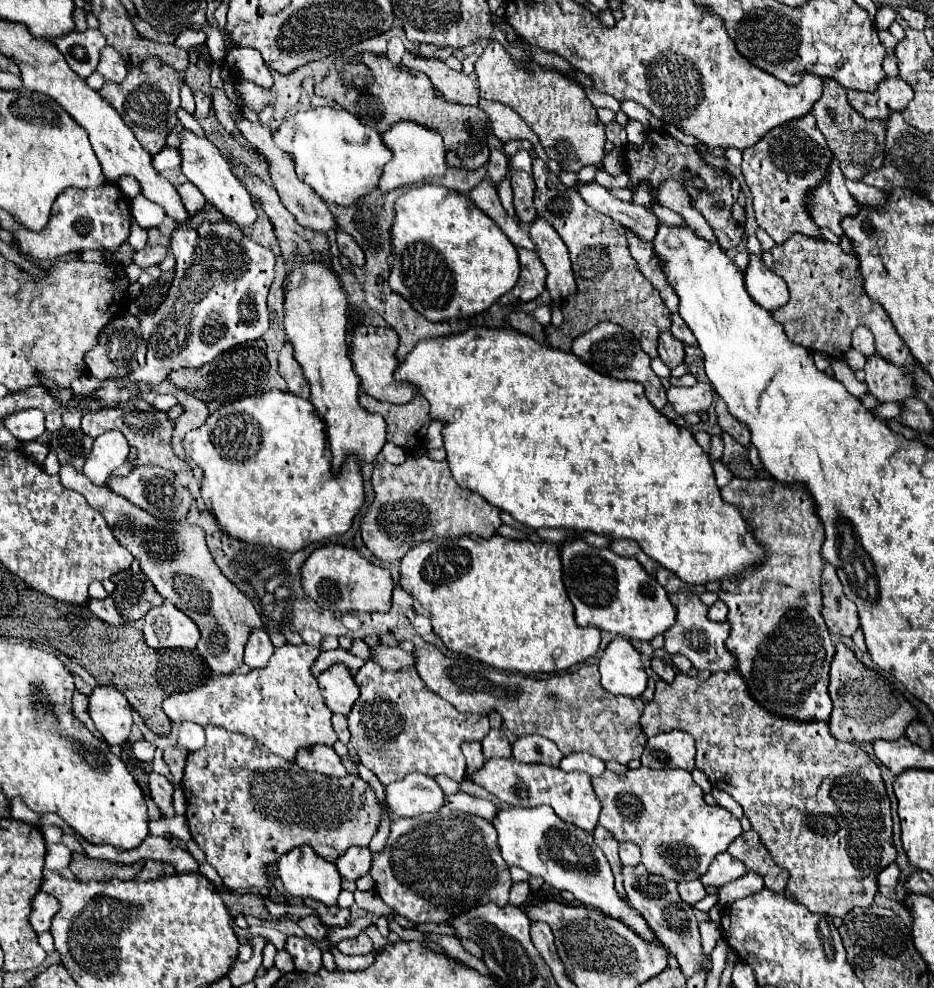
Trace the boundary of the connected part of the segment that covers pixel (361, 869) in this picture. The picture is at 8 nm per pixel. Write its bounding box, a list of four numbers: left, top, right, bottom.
[337,847,371,881]

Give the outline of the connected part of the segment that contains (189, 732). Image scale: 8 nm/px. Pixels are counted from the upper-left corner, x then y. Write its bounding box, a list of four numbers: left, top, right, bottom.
[179,721,205,751]

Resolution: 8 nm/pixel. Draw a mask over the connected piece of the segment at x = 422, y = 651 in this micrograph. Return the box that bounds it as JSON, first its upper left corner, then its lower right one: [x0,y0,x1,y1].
[413,643,647,763]

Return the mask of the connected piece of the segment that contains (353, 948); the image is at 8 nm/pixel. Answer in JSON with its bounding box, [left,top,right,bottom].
[335,933,373,955]

